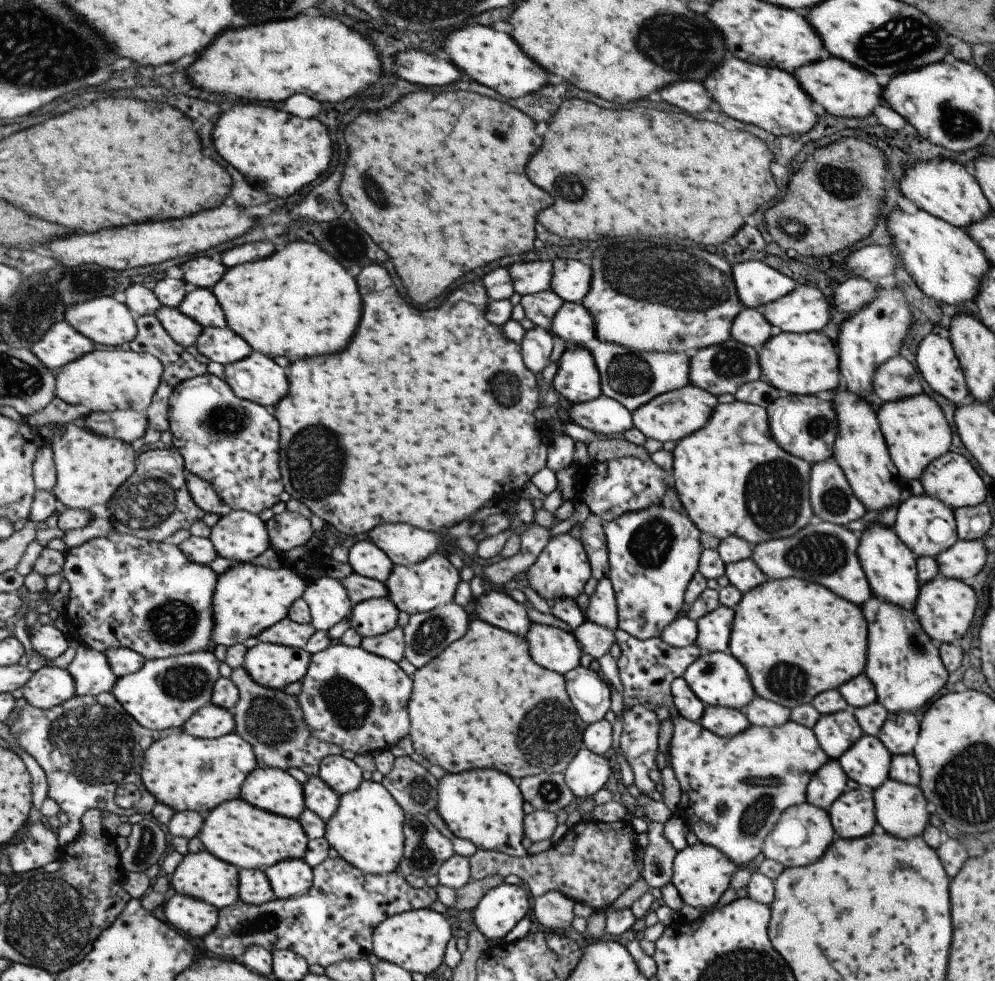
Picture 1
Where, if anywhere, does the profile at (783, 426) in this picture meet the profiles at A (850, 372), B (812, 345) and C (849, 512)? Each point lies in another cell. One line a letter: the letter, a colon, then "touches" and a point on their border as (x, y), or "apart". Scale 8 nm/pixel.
A: apart
B: touches (796, 394)
C: touches (821, 460)

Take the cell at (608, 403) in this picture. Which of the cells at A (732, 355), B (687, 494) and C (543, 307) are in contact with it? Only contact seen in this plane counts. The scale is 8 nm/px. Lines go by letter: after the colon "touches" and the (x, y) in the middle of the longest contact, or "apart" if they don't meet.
A: apart
B: apart
C: apart

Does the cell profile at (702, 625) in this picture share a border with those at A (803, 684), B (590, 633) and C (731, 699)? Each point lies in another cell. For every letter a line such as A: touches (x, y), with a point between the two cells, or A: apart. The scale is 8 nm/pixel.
A: touches (729, 630)
B: apart
C: touches (714, 651)

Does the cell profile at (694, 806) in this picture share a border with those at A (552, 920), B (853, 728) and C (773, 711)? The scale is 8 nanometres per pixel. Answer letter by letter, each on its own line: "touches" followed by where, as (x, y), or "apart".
A: apart
B: touches (818, 744)
C: touches (768, 727)

